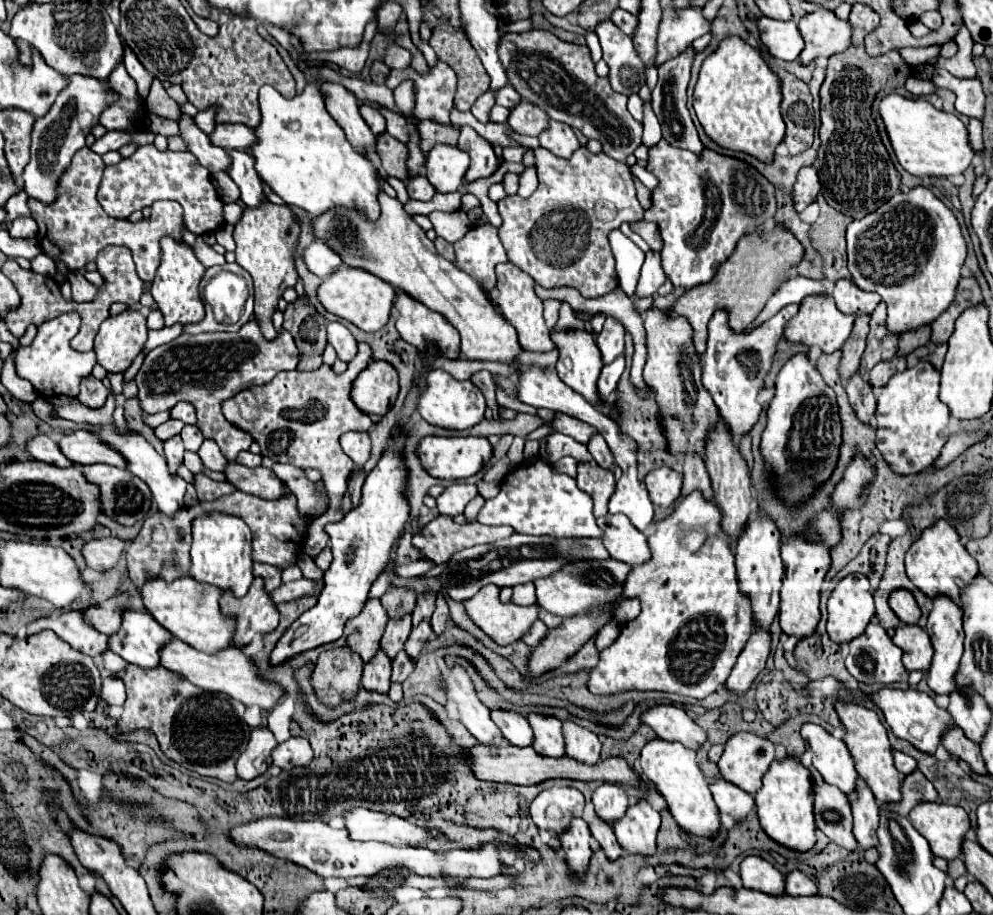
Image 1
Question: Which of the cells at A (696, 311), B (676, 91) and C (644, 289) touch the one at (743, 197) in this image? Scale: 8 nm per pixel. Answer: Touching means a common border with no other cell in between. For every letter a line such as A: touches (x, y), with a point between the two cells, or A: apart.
A: touches (728, 259)
B: touches (681, 146)
C: touches (662, 265)

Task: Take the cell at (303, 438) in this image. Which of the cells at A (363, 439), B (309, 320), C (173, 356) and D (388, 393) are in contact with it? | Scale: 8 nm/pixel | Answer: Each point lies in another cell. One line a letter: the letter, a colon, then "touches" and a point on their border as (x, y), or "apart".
A: touches (342, 447)
B: touches (308, 369)
C: touches (239, 392)
D: touches (351, 392)

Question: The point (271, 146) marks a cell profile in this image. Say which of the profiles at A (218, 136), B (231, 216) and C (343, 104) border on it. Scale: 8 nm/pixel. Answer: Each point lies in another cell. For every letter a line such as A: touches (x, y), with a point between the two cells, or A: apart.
A: touches (256, 138)
B: apart
C: touches (338, 123)

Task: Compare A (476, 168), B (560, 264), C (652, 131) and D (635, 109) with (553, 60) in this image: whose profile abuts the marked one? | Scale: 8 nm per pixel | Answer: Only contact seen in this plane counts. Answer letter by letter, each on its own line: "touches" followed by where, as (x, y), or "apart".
A: apart
B: touches (612, 157)
C: touches (642, 131)
D: touches (630, 113)

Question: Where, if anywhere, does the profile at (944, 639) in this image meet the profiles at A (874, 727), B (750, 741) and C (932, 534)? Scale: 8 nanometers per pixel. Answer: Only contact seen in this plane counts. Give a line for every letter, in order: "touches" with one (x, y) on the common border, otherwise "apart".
A: apart
B: apart
C: touches (948, 596)

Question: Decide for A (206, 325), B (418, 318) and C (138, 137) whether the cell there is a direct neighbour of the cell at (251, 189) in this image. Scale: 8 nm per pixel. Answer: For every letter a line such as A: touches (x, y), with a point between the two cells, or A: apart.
A: apart
B: apart
C: apart

